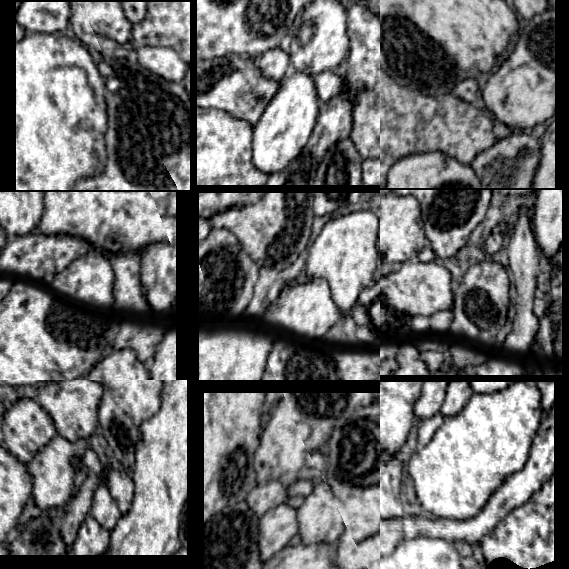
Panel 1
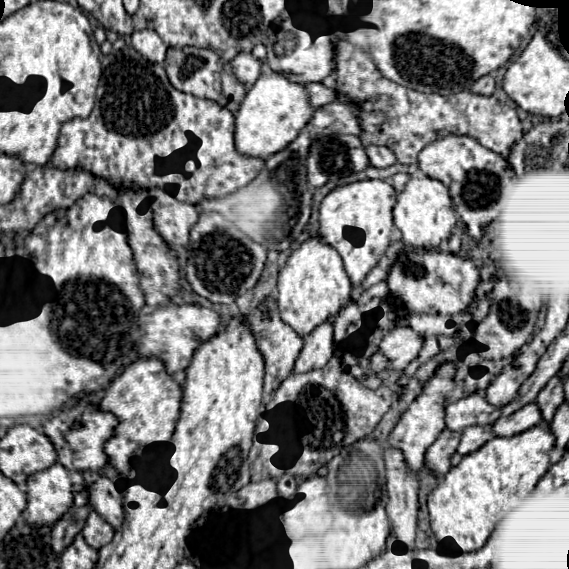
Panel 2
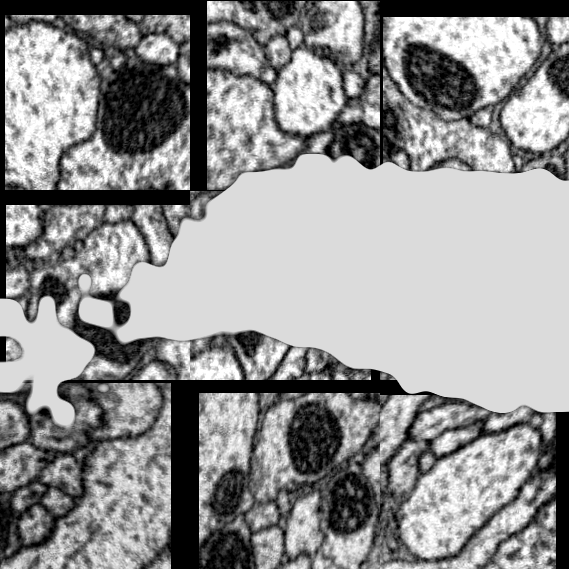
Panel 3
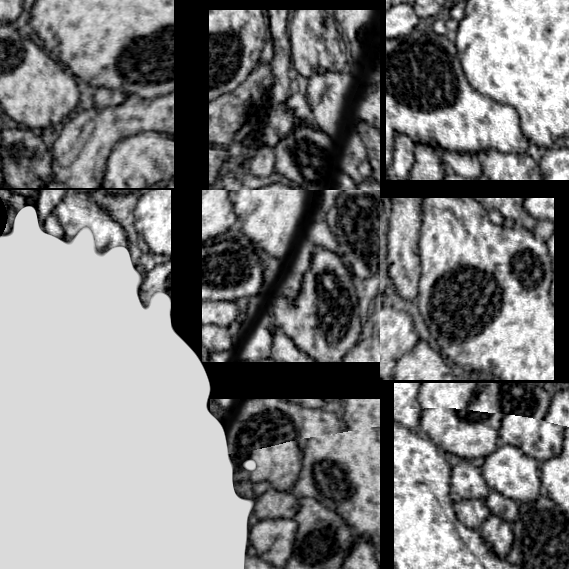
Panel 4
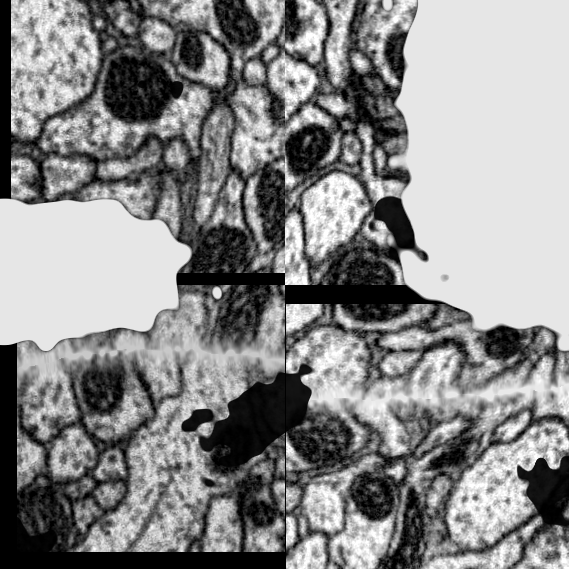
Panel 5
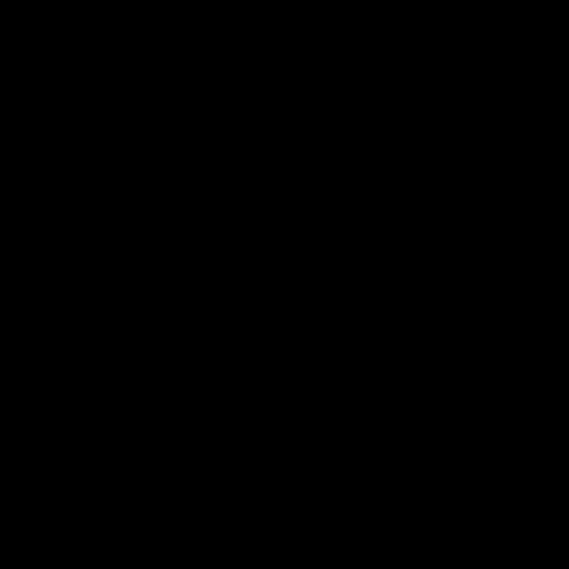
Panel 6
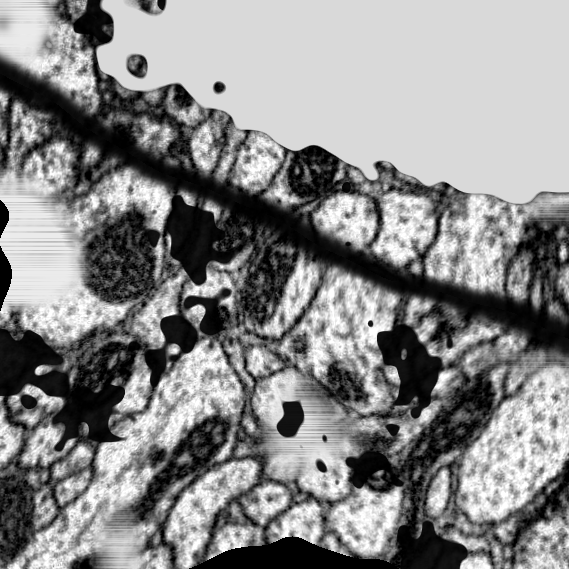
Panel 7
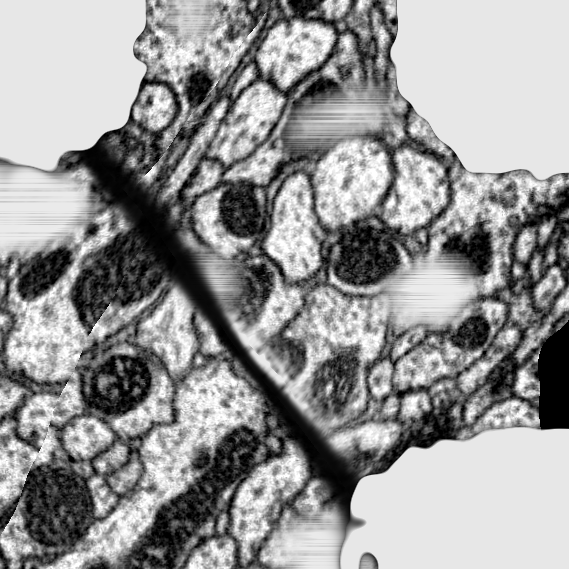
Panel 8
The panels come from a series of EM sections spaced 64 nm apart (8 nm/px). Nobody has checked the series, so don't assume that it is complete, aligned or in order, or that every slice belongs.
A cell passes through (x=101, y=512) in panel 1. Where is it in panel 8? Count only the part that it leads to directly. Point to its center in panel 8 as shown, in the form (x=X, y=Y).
(x=125, y=481)

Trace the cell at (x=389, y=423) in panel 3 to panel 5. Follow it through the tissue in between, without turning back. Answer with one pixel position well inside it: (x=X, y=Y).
(x=432, y=377)

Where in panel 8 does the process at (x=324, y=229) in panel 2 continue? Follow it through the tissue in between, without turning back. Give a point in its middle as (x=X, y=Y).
(x=354, y=177)

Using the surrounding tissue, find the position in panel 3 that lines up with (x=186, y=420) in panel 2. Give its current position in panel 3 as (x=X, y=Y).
(x=163, y=423)

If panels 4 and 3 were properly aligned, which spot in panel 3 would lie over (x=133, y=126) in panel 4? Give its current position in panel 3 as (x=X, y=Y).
(x=458, y=147)

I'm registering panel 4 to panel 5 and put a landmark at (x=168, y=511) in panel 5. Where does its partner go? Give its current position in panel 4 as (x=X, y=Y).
(x=413, y=525)

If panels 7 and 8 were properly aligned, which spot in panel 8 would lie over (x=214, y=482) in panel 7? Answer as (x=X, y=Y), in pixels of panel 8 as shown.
(x=263, y=485)

